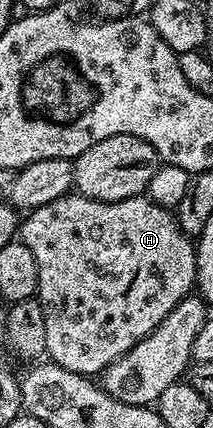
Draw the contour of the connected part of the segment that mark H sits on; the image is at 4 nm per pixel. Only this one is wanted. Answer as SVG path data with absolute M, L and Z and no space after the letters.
M78 193L62 195L57 197L57 201L49 201L49 205L41 205L37 209L26 212L22 216L17 239L33 252L33 257L37 257L37 273L39 274L37 298L45 313L46 354L49 356L50 362L61 365L78 375L98 376L110 363L117 361L125 353L129 353L133 349L133 345L137 345L142 339L147 338L149 333L153 333L153 329L157 329L161 325L161 321L165 321L165 317L169 317L169 313L173 313L175 306L192 294L193 288L196 286L196 244L193 242L192 236L185 234L180 229L174 214L168 208L157 205L151 198L143 195L134 195L132 199L122 199L116 203L93 201Z

